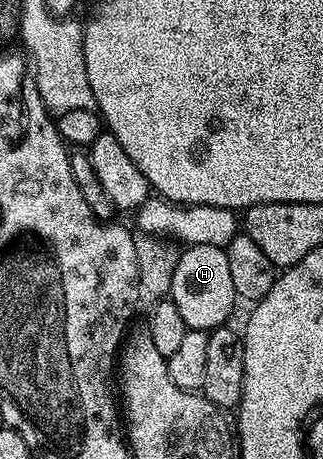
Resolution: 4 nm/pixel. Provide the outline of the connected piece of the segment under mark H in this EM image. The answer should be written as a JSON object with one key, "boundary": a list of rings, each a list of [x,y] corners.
{"boundary":[[[199,244],[186,247],[179,255],[173,272],[169,293],[181,318],[190,330],[214,330],[224,325],[234,306],[238,294],[230,277],[229,258],[222,246]]]}

